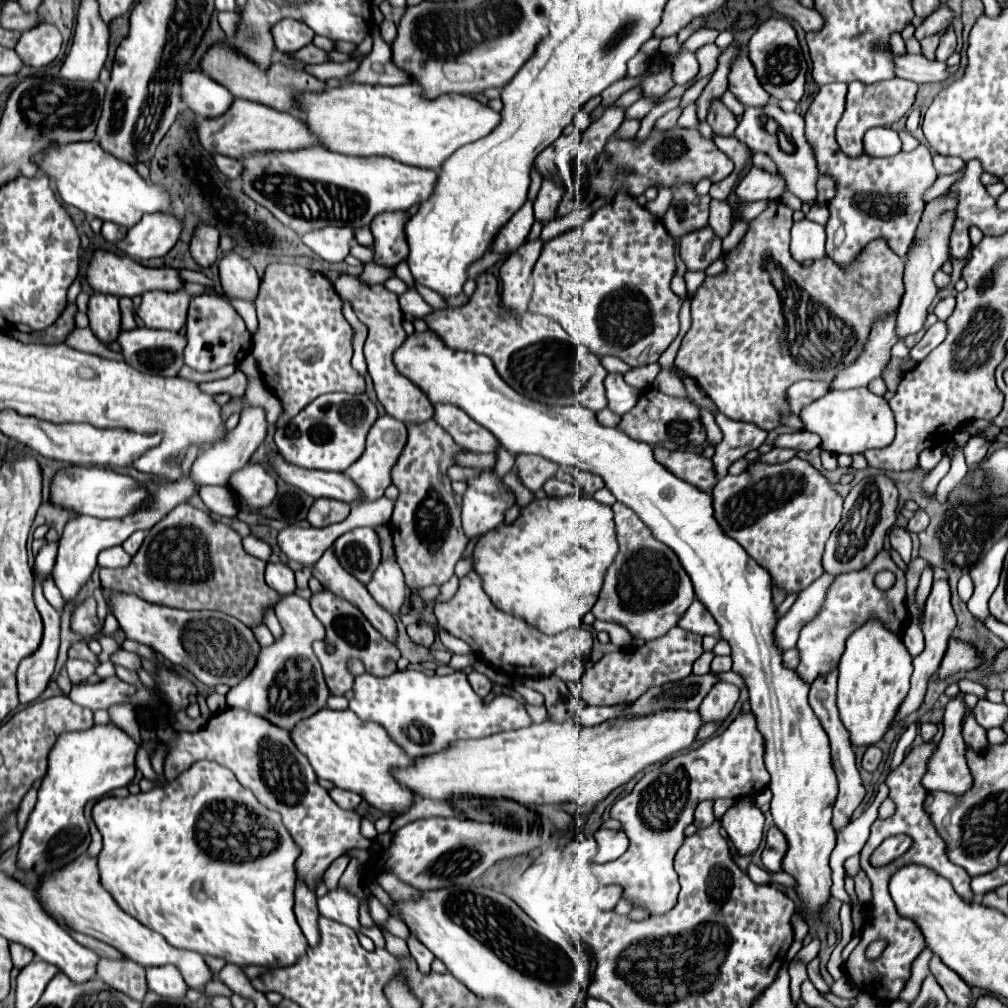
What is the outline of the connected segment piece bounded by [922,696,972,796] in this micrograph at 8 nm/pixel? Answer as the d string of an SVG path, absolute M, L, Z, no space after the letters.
M952 698L944 712L944 736L938 742L938 748L934 750L934 756L930 756L930 764L926 768L926 776L922 778L922 786L926 790L944 790L956 796L964 796L972 786L972 776L966 764L966 745L962 736L962 716L964 716L964 700Z

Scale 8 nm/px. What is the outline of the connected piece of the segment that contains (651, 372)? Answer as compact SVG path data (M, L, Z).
M646 364L646 366L640 366L640 368L632 368L624 380L630 384L630 386L636 386L636 388L644 388L644 386L650 386L654 382L654 378L658 376L660 372L660 366L658 364Z

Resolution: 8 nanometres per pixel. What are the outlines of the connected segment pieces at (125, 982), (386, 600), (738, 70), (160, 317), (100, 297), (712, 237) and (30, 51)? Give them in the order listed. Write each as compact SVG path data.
M100 960L98 978L138 1002L142 1002L142 996L148 992L146 972L132 960Z
M396 560L382 562L374 572L372 580L366 584L366 588L374 596L374 600L392 616L402 610L408 588L404 584L404 574L398 568Z
M742 52L738 60L734 60L732 70L730 70L730 86L728 90L744 104L744 106L754 106L762 108L766 102L770 102L770 94L762 88L762 84L756 78L754 66L748 60L748 54Z
M188 284L186 292L146 292L138 316L146 328L180 330L186 322L189 302L204 288Z
M94 294L88 302L88 320L94 336L102 344L112 344L120 334L118 298L110 294Z
M706 226L682 236L680 254L688 270L706 270L708 264L720 258L720 244L722 240L714 234L710 226Z
M40 24L22 34L22 40L16 44L16 52L24 64L46 66L50 64L62 46L62 36L56 26Z

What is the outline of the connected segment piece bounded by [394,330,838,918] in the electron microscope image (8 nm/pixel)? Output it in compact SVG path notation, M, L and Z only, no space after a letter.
M432 330L414 332L412 336L408 336L402 342L402 348L394 352L394 364L398 372L402 372L402 376L406 376L408 380L414 380L414 384L418 384L426 392L426 396L430 396L430 402L454 404L466 410L472 420L476 420L478 424L488 428L494 436L498 436L500 444L508 452L538 454L556 464L568 464L568 466L598 474L606 482L606 488L614 494L614 498L626 504L628 508L632 508L640 516L640 520L652 530L652 534L678 554L684 570L692 578L698 600L712 612L712 616L720 624L722 638L728 640L732 646L732 660L734 660L732 670L744 676L746 686L750 690L752 712L756 714L758 728L766 738L766 768L772 776L770 790L774 794L770 812L776 828L782 830L788 842L786 858L782 860L782 872L794 878L794 892L800 902L796 906L796 912L802 916L806 914L804 918L808 916L818 918L822 912L822 906L828 904L830 900L832 880L830 880L828 860L836 844L836 832L832 828L832 806L838 794L838 786L836 786L836 774L830 762L830 742L808 704L810 686L804 684L794 670L786 670L782 666L782 652L774 644L776 606L772 602L772 592L770 592L770 574L762 570L760 564L754 558L750 558L734 538L722 532L720 524L714 520L712 496L688 484L686 480L680 480L660 462L656 462L650 444L630 440L630 436L626 436L620 430L600 426L596 420L596 414L580 404L560 408L560 406L538 404L534 400L520 396L498 376L488 356L452 350Z

